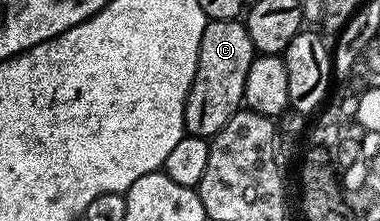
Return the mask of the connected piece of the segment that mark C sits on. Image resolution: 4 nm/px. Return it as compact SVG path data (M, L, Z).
M207 20L204 35L200 35L196 75L184 103L184 123L189 136L215 137L224 123L243 108L244 79L248 79L248 67L252 67L255 56L254 44L241 20Z

